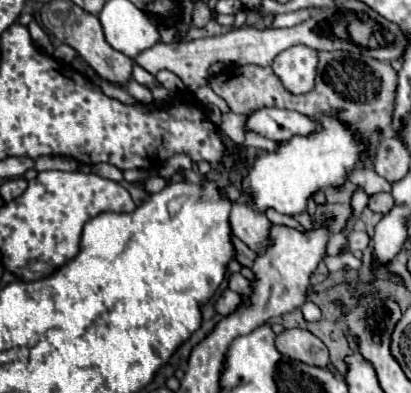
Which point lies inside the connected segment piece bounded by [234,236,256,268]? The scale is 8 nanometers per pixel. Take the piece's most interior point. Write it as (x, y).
(246, 257)

